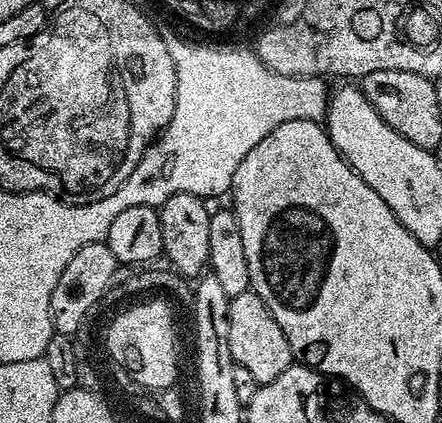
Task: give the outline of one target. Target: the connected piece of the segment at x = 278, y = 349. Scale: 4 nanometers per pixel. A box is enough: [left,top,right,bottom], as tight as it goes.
[229,290,294,385]

